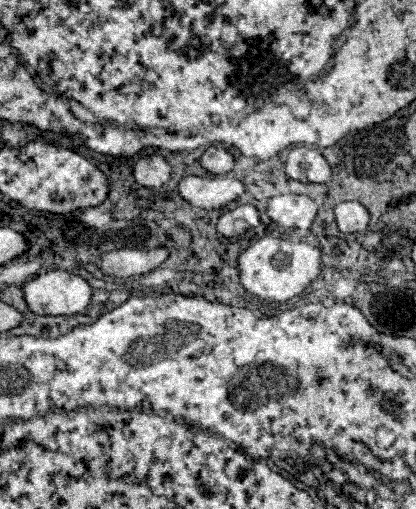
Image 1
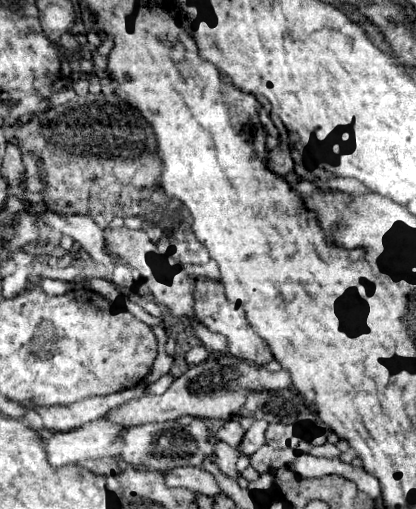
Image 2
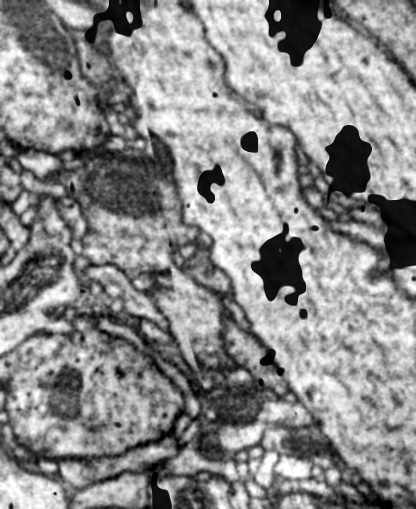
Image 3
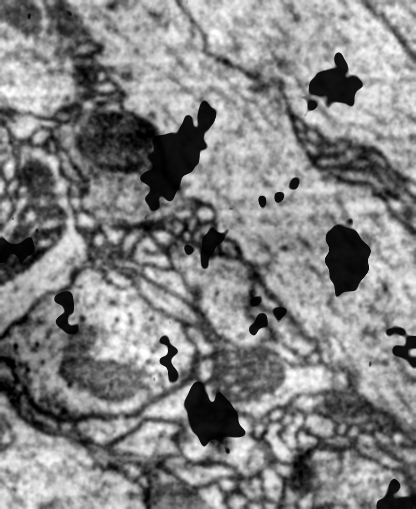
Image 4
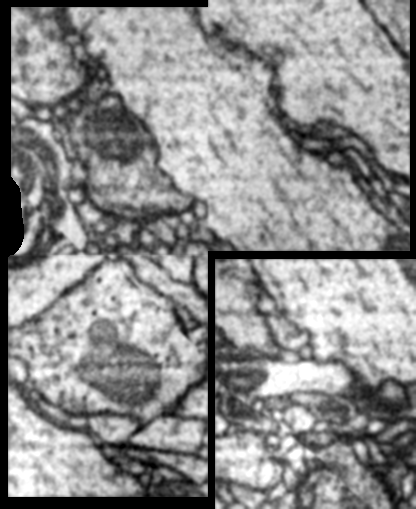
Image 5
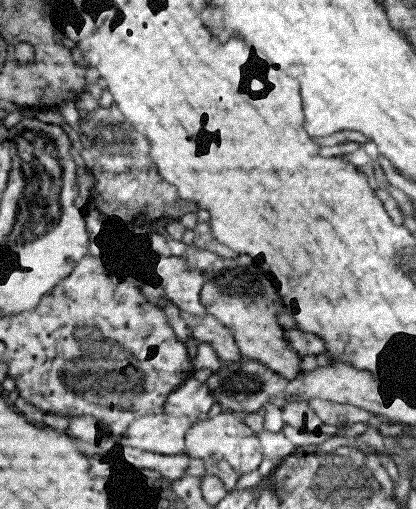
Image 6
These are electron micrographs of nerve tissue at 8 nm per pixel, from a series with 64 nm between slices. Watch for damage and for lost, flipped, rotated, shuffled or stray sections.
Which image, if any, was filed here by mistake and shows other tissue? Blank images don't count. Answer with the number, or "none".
1

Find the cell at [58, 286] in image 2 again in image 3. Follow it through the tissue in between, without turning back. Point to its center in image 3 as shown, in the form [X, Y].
[19, 300]

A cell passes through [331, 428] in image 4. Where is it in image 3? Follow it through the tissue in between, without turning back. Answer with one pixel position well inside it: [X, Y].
[289, 468]

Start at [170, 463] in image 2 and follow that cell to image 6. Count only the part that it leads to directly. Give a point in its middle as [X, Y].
[226, 437]

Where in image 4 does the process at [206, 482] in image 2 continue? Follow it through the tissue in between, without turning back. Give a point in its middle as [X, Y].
[194, 476]

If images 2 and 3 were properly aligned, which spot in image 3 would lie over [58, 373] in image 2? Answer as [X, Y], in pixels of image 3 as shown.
[79, 424]

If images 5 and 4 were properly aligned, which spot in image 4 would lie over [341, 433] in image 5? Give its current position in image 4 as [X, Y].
[359, 433]

